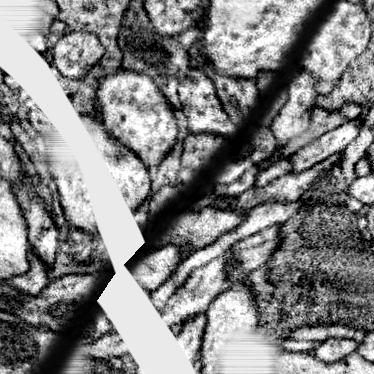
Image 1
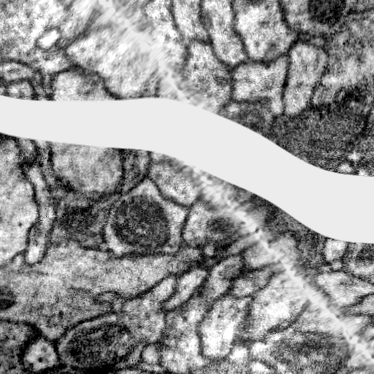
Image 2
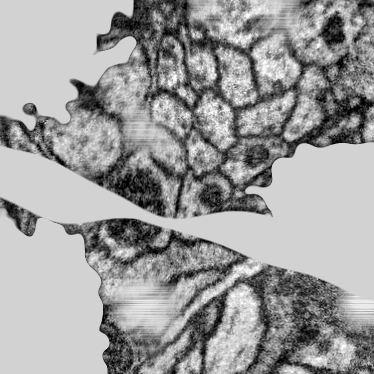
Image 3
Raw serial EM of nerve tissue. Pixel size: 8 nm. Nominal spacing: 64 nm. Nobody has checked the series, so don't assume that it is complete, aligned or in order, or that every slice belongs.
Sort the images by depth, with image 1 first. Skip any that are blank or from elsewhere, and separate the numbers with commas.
1, 3, 2

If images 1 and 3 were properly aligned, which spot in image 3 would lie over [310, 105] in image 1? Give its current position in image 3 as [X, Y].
[318, 100]

